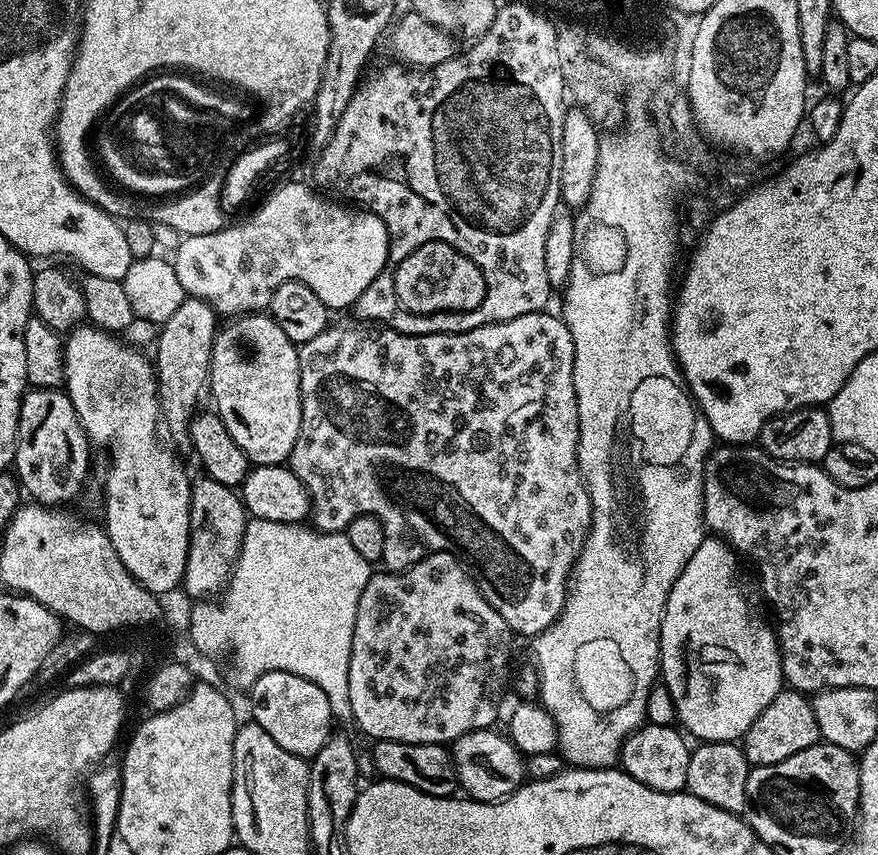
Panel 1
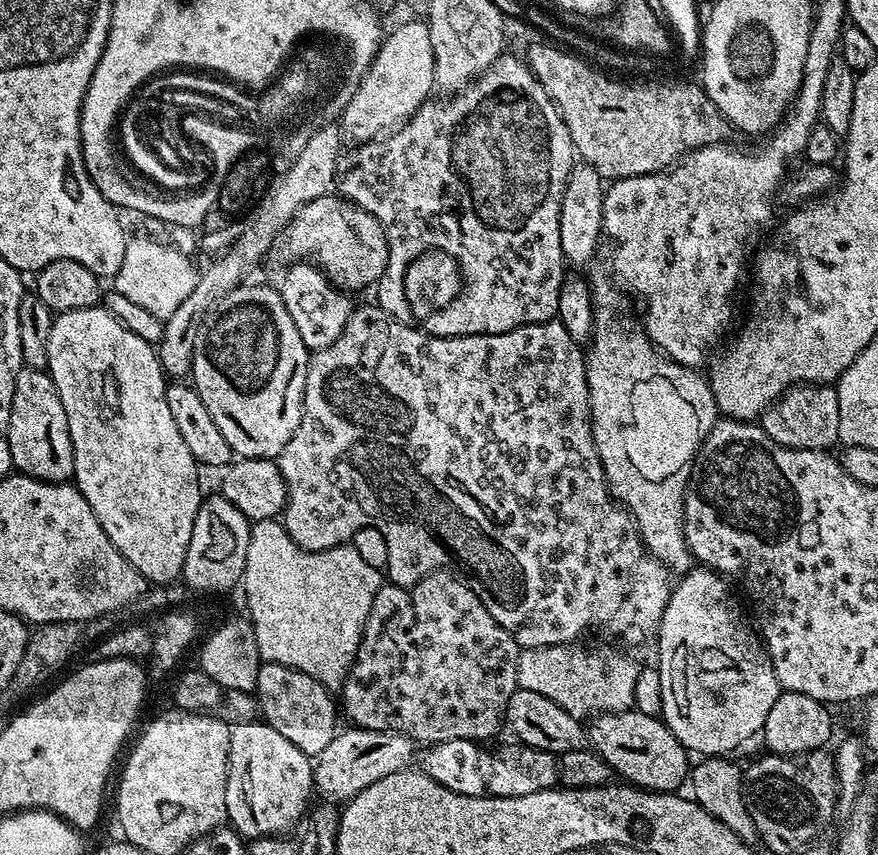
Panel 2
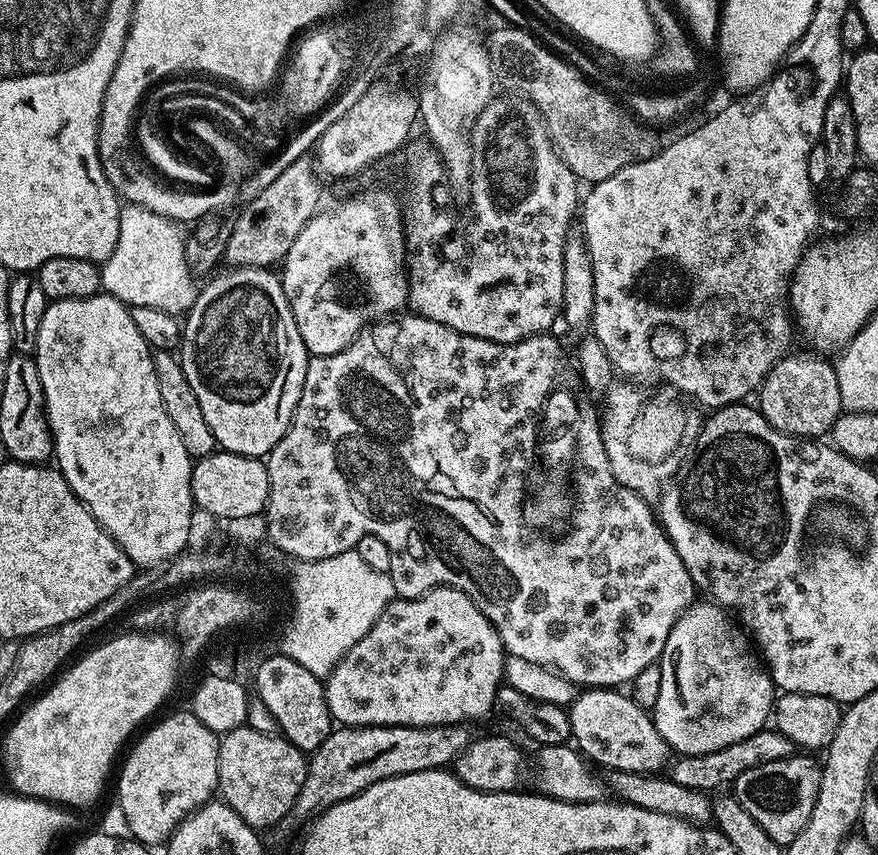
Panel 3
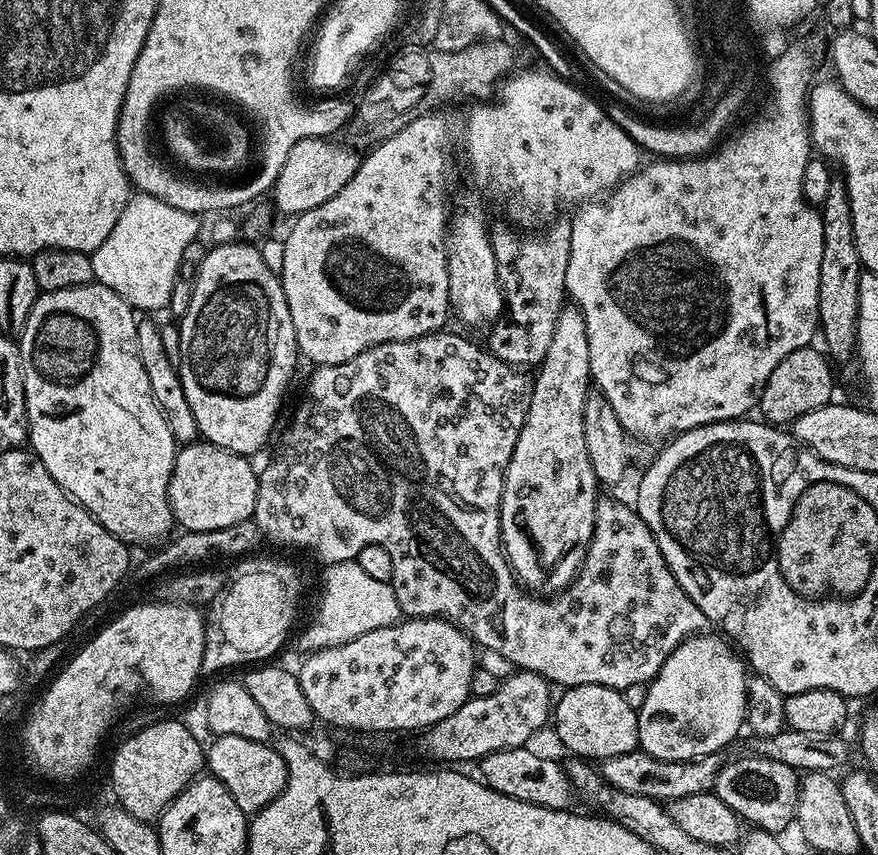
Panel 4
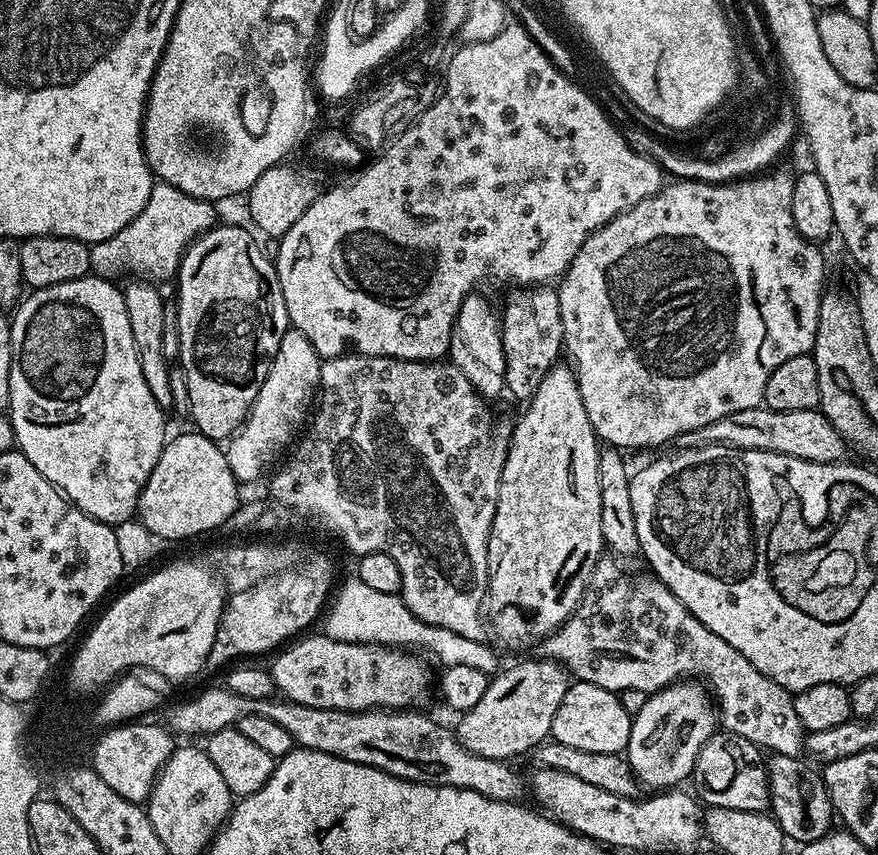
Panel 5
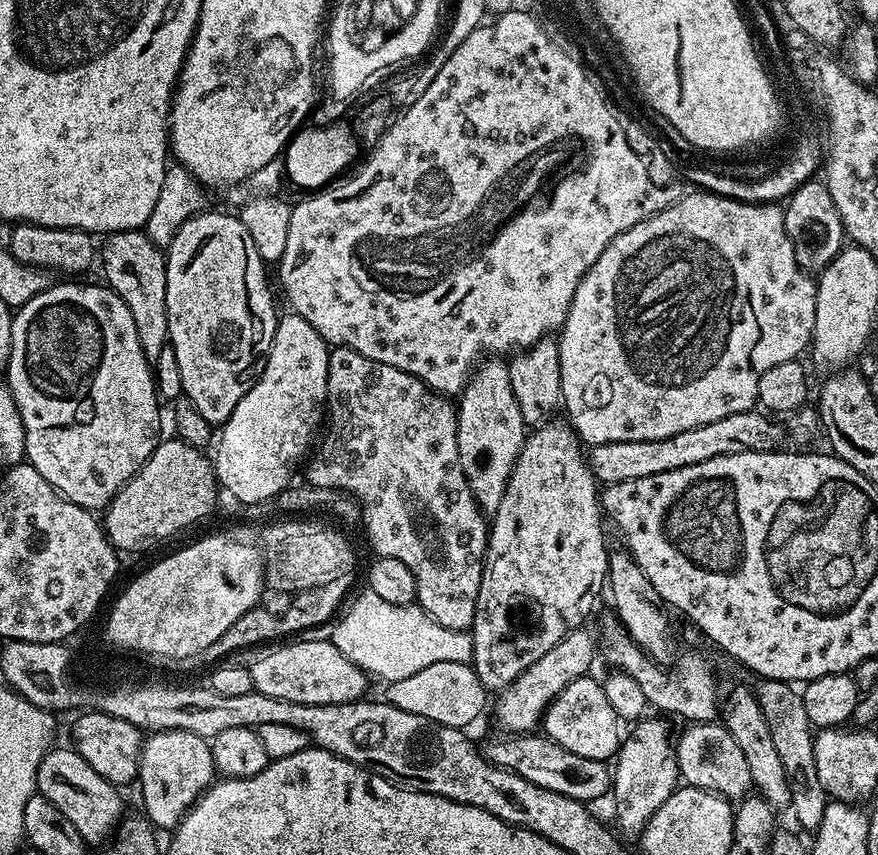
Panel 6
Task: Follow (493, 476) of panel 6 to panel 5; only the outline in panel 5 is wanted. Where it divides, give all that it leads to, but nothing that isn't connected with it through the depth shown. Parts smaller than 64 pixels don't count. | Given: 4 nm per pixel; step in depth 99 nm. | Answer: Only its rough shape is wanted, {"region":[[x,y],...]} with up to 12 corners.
{"region":[[470,294],[450,362],[485,398],[505,391],[506,354],[492,304]]}

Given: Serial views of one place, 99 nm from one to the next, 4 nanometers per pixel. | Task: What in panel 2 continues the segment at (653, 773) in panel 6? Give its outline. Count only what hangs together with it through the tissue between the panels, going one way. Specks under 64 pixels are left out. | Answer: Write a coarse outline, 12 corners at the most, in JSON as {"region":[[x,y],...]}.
{"region":[[714,568],[658,629],[662,719],[700,758],[764,727],[782,691]]}

